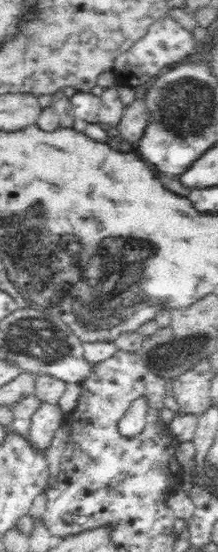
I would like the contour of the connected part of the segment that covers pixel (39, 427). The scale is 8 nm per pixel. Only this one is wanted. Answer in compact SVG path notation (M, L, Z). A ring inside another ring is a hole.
M42 403L33 413L24 434L29 445L39 452L45 452L53 441L53 434L63 424L65 413L58 404Z

